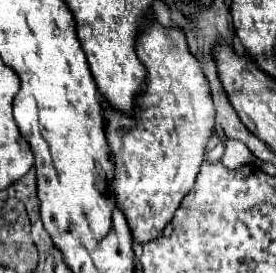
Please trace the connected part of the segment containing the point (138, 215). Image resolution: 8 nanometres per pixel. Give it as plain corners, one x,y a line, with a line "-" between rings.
150,22
150,26
142,30
136,38
136,54
140,62
148,68
148,78
144,94
136,100
134,116
116,112
106,102
104,110
110,118
110,122
106,124
106,140
112,150
112,160
116,164
116,176
112,182
114,196
118,208
126,214
126,220
134,234
134,242
146,244
148,240
158,238
162,234
164,226
172,220
174,212
178,210
182,198
194,186
196,174
204,160
206,142
214,132
214,104
200,62
190,54
186,38
180,30
164,28
158,22

